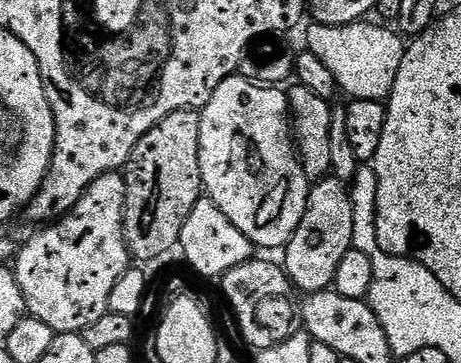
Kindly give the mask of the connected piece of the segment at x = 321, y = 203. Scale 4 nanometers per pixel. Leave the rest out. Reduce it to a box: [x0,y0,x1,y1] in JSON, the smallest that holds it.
[282,175,354,294]

